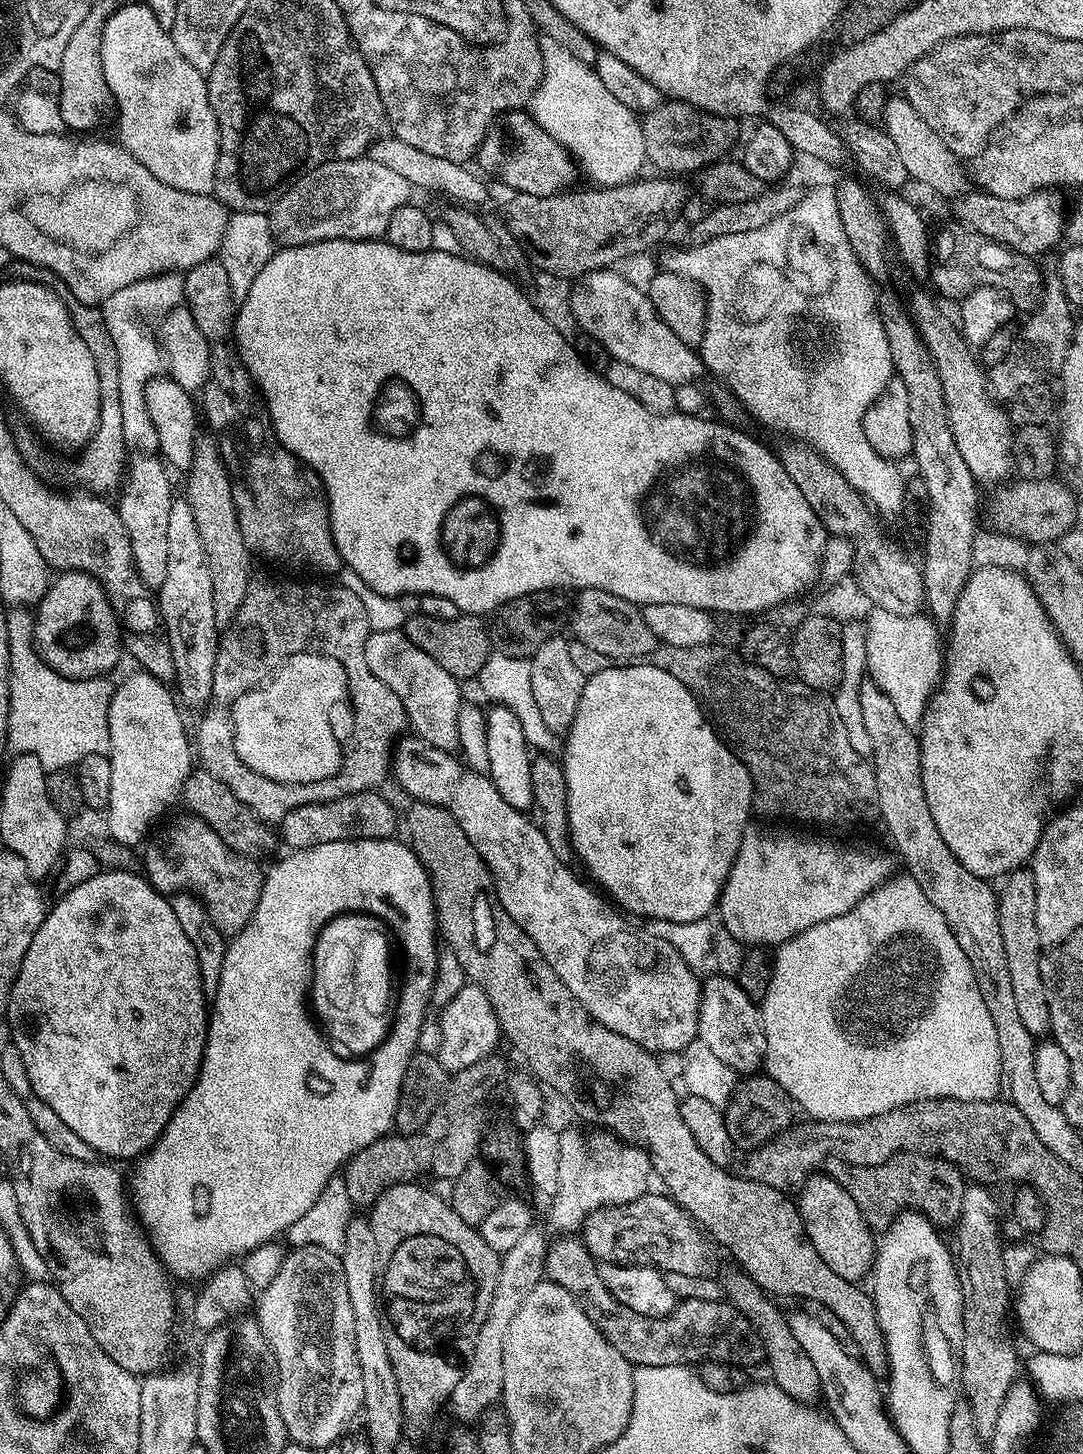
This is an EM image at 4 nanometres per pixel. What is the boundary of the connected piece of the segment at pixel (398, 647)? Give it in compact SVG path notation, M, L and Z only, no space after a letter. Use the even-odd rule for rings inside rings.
M369 631L368 640L364 648L363 664L370 666L374 678L378 678L386 686L390 686L390 690L394 690L394 694L398 694L398 698L408 715L411 731L416 731L413 733L419 739L423 740L425 744L432 744L436 748L443 748L445 750L452 750L457 747L458 710L462 703L462 697L460 697L462 684L455 676L451 676L449 672L442 670L439 662L434 658L430 658L430 654L426 654L426 650L418 650L418 646L414 646L414 642L410 642L410 638L406 638L403 631Z

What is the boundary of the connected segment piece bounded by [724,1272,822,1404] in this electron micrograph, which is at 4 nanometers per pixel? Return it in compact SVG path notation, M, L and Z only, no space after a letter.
M737 1272L732 1278L725 1279L724 1294L732 1307L736 1308L754 1326L755 1332L763 1343L766 1365L768 1364L774 1374L773 1383L800 1403L815 1403L814 1400L818 1400L822 1394L818 1372L814 1370L814 1364L810 1358L806 1357L806 1352L794 1338L789 1328L787 1315L776 1308L774 1304L776 1302L765 1292L765 1289L757 1286L743 1272Z

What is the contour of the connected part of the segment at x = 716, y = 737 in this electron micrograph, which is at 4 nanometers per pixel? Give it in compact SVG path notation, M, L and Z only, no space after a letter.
M628 662L623 666L609 666L606 670L587 677L572 729L566 733L566 739L563 741L562 765L568 795L569 838L572 841L572 849L575 852L575 859L581 860L585 870L597 880L595 883L625 913L633 912L628 913L633 917L645 916L645 921L648 922L653 920L694 922L711 917L720 899L720 891L724 889L726 878L734 866L742 834L750 827L748 815L753 815L754 797L752 779L746 766L732 753L732 749L724 743L720 733L706 719L706 713L700 707L699 700L692 695L692 691L682 682L678 682L674 674L647 662Z

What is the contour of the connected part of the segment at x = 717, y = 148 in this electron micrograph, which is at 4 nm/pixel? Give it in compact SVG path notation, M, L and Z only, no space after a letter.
M669 99L654 110L643 113L642 134L648 155L647 163L661 168L664 174L696 174L717 160L727 157L736 144L740 128L731 116L715 116L692 104Z

